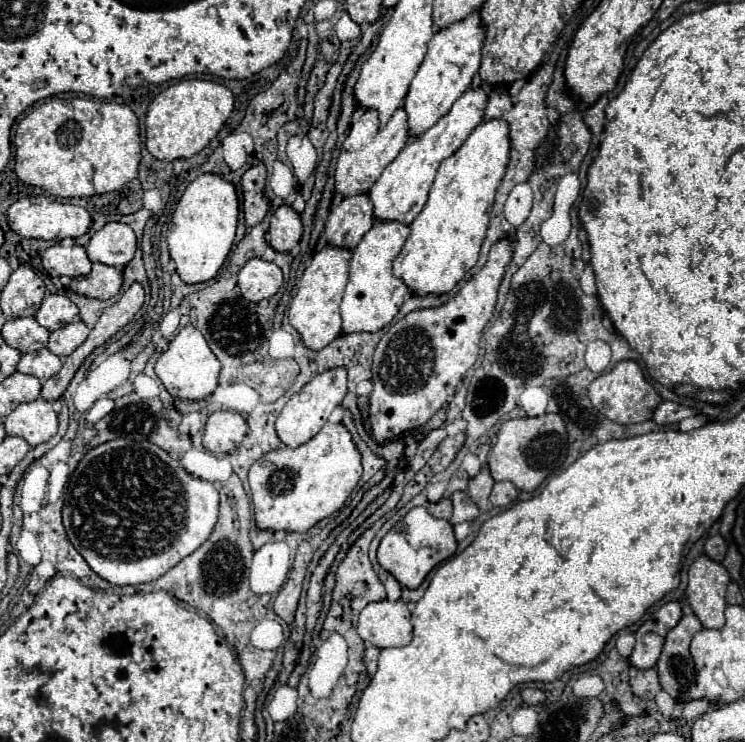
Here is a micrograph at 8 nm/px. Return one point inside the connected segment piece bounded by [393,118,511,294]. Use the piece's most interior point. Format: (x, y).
(446, 237)

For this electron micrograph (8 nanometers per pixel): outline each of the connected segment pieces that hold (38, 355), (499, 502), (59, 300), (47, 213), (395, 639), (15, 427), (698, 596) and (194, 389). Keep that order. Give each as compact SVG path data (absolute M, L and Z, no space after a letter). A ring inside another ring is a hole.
M41 348L37 352L23 354L17 364L19 372L31 374L31 376L39 378L41 382L55 376L59 372L59 368L61 368L61 358L55 356L53 352L49 352L49 348Z
M495 482L493 490L491 490L491 504L493 506L509 506L511 502L515 502L517 498L517 488L511 482Z
M47 292L35 320L43 328L53 332L53 330L59 330L59 328L71 324L77 318L77 314L79 314L79 308L67 296Z
M29 196L29 198L17 200L17 202L13 202L9 206L7 222L9 222L9 228L15 230L19 236L59 242L59 240L65 240L65 238L79 238L79 236L83 236L89 230L91 216L81 206L55 202L55 200L49 200L45 196Z
M403 600L367 604L359 614L357 634L377 648L407 646L413 636L409 606Z
M37 398L35 402L19 404L5 418L5 430L9 436L23 438L29 446L39 446L57 432L57 414L51 402Z
M699 556L689 568L687 596L693 612L701 620L703 628L723 628L725 624L725 588L729 584L729 574L721 564Z
M193 326L181 328L181 332L175 336L175 340L169 342L169 348L159 356L159 360L155 364L155 372L157 372L159 380L163 382L163 386L167 388L167 392L173 398L179 398L179 400L209 398L217 388L219 370L221 370L221 364L219 364L217 356L211 352L203 334Z

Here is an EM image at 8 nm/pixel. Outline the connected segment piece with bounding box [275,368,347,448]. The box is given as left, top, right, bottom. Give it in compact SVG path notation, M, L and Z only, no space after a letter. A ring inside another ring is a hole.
M329 368L321 374L317 374L297 394L293 394L293 398L285 404L283 412L277 416L275 428L277 428L277 434L279 434L281 442L285 446L295 448L295 446L305 444L307 440L311 440L311 436L315 436L315 432L319 432L319 428L327 422L333 408L337 404L341 404L345 394L347 394L347 370L345 368Z

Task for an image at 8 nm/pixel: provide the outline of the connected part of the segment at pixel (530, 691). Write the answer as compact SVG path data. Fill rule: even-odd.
M523 688L521 696L523 696L523 702L529 706L539 706L545 702L545 694L537 688Z

